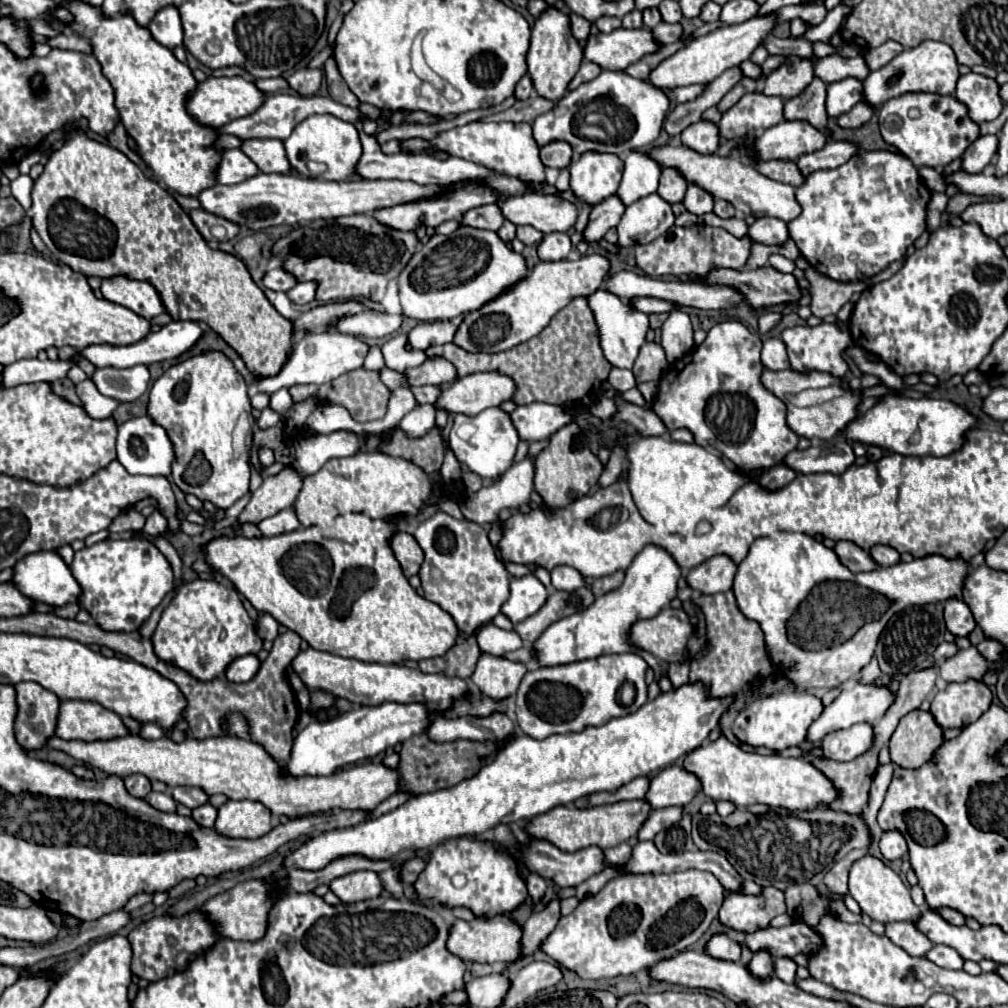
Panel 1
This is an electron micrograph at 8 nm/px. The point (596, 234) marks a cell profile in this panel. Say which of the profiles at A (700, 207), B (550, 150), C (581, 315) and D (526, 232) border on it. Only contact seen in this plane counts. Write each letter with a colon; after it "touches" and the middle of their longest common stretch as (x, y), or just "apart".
A: apart
B: apart
C: apart
D: apart

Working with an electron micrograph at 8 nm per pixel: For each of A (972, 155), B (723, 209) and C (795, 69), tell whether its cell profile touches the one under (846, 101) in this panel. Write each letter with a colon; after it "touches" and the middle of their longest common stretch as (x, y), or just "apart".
A: apart
B: apart
C: apart

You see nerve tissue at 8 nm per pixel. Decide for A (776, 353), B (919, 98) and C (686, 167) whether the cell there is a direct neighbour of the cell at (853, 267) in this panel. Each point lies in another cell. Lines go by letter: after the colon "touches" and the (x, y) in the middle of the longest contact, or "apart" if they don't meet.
A: apart
B: touches (909, 159)
C: touches (798, 205)

